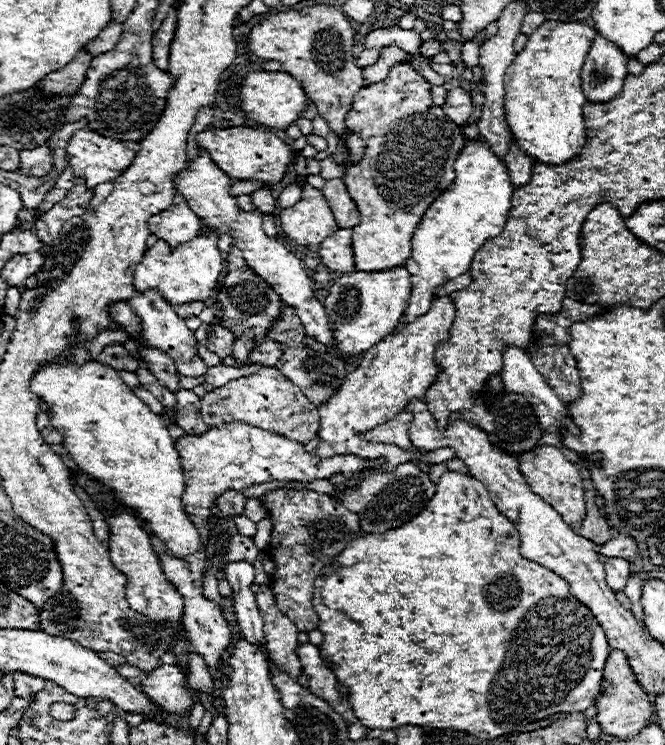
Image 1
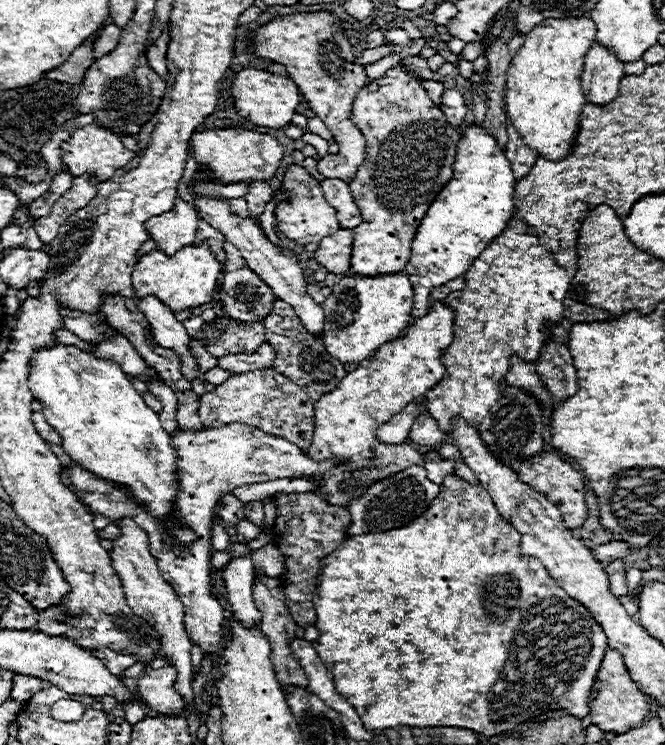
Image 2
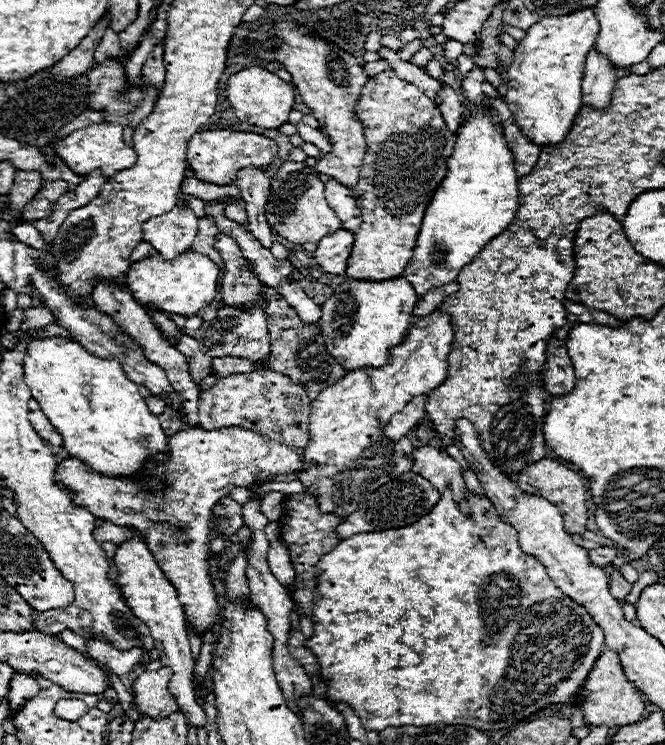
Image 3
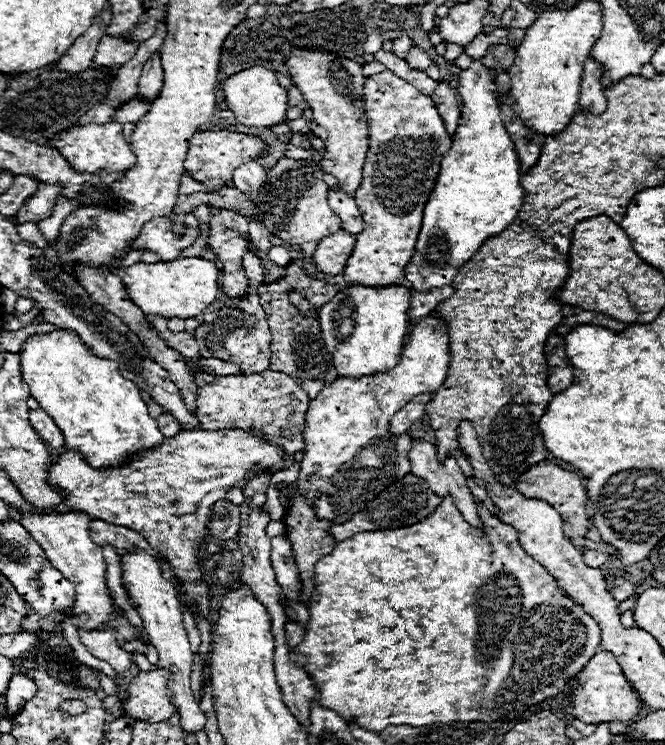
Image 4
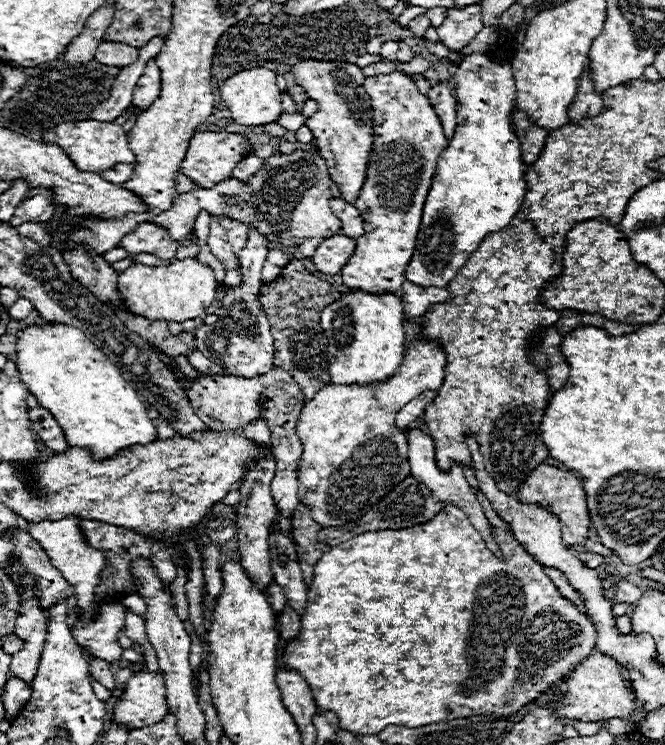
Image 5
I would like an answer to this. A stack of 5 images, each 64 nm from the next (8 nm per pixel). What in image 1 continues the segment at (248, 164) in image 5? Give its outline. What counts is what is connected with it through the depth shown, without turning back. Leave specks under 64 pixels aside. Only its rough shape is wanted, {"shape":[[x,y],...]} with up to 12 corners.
{"shape":[[256,190],[252,204],[262,214],[274,214],[276,200],[268,190]]}

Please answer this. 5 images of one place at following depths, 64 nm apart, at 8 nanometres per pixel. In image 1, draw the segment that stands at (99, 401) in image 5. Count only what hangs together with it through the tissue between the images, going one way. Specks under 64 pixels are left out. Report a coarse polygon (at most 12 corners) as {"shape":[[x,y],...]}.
{"shape":[[94,360],[30,388],[172,556],[202,546],[162,418]]}

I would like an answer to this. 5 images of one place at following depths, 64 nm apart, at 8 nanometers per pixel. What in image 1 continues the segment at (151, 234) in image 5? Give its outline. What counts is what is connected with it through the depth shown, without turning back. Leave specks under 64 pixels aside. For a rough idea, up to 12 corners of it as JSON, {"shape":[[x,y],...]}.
{"shape":[[176,194],[148,228],[170,246],[200,234],[202,220]]}

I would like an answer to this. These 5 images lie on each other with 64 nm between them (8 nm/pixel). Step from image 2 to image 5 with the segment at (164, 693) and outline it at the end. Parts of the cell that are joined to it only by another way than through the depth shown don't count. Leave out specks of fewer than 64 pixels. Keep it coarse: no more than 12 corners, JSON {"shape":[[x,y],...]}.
{"shape":[[136,672],[112,722],[142,728],[170,710],[164,672]]}

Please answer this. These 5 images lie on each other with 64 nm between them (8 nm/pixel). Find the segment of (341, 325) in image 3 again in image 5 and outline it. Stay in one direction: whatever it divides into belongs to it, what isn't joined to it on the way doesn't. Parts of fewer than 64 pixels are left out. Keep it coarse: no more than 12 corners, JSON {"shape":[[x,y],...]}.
{"shape":[[352,290],[320,312],[332,384],[404,360],[402,296]]}

